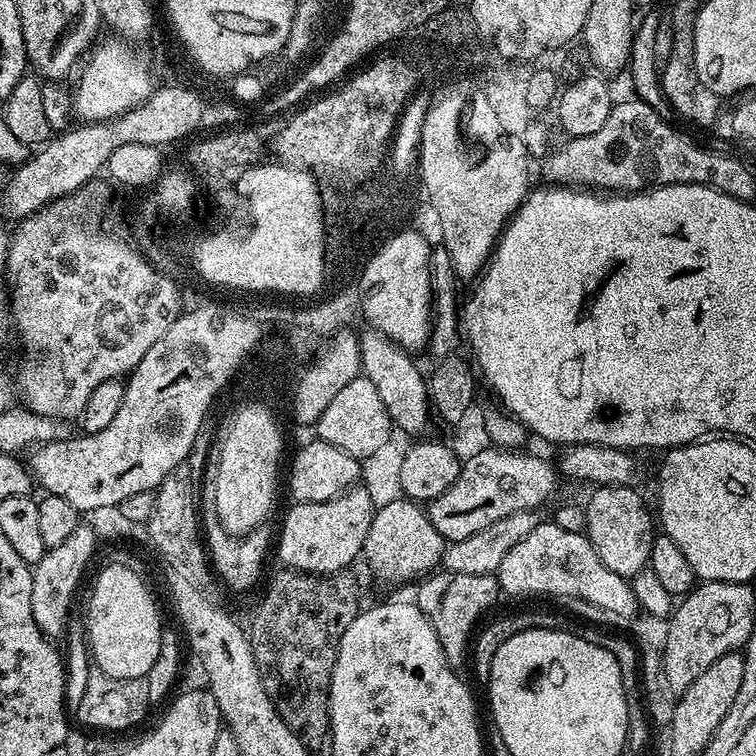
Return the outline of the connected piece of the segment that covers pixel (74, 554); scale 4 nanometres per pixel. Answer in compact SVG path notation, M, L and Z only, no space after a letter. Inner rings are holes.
M81 524L62 542L61 546L47 549L43 558L33 565L31 613L34 614L35 624L51 640L59 639L66 633L68 614L76 596L74 594L96 550L96 545L98 539L93 529L89 525Z

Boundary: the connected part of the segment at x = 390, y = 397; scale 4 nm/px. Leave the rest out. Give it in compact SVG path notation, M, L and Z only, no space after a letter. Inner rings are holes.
M366 328L363 331L359 333L361 371L377 387L393 425L408 434L424 431L430 418L432 419L431 396L425 375L418 370L409 357L411 355L388 336L382 335L376 329Z

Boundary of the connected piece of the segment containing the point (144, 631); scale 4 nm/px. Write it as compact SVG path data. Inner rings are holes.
M120 564L117 568L108 568L96 576L96 585L92 588L92 597L86 600L87 645L95 667L100 668L110 678L123 680L143 680L150 666L158 658L158 650L164 641L165 625L160 625L160 608L152 597L144 580L132 568Z

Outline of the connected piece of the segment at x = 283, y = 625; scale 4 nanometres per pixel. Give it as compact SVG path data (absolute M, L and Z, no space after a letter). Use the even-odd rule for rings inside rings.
M280 570L280 573L272 580L272 585L268 588L268 593L264 596L264 601L260 604L260 609L256 612L256 617L252 620L252 628L250 627L250 639L252 641L252 649L254 650L254 658L256 665L260 671L262 678L262 686L266 686L266 694L270 694L270 698L274 702L274 706L280 711L282 722L286 722L286 726L290 726L290 730L294 730L294 734L298 734L298 738L303 744L309 748L319 749L320 743L325 743L326 737L330 732L330 721L328 719L328 691L330 690L330 682L334 674L334 662L338 658L338 646L342 642L342 634L346 634L346 626L350 626L350 622L354 622L354 618L362 610L360 604L360 584L352 577L351 571L336 572L332 576L313 576L306 572L293 572L291 570Z

